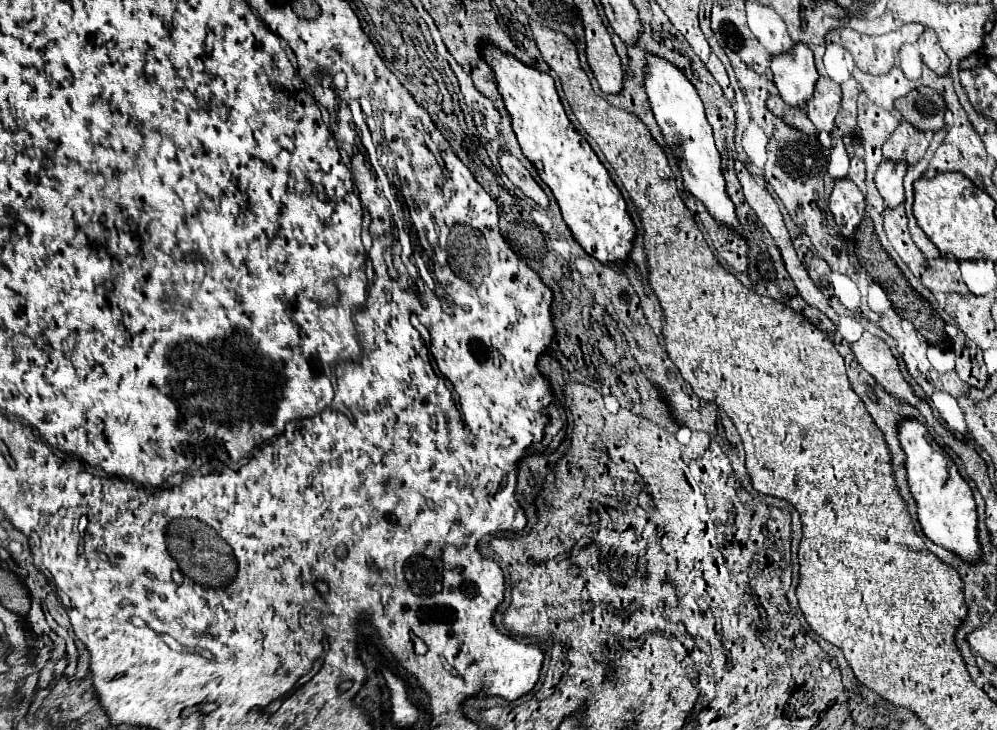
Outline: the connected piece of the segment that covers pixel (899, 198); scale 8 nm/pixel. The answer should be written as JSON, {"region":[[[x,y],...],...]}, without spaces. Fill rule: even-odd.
{"region":[[[882,161],[874,175],[876,187],[890,209],[898,207],[898,203],[904,201],[904,189],[902,189],[904,175],[906,175],[906,163],[892,163],[892,161]]]}

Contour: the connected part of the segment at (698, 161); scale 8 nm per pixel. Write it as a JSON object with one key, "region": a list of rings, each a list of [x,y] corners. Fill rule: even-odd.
{"region":[[[646,53],[644,91],[648,95],[654,119],[660,125],[660,131],[668,147],[674,151],[674,155],[680,161],[680,173],[684,179],[684,187],[706,205],[710,215],[720,225],[734,227],[738,233],[742,233],[742,227],[734,215],[734,205],[726,195],[726,185],[724,185],[724,177],[720,171],[720,153],[714,145],[712,127],[706,121],[704,105],[698,93],[694,91],[694,85],[686,79],[686,75],[682,75],[678,67],[674,67],[674,63],[658,55]]]}

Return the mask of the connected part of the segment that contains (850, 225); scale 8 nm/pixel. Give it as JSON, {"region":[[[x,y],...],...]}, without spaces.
{"region":[[[850,179],[836,181],[828,199],[828,207],[836,219],[840,233],[846,239],[852,239],[856,227],[864,219],[864,195],[860,189]]]}

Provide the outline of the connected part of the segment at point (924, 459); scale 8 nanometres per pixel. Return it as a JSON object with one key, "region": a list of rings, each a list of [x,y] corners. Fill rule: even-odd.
{"region":[[[914,417],[898,419],[898,439],[906,455],[906,481],[910,493],[918,505],[918,521],[928,539],[936,545],[956,551],[964,561],[976,563],[980,559],[978,527],[976,527],[976,503],[972,489],[962,479],[948,453],[932,439],[928,429]]]}

